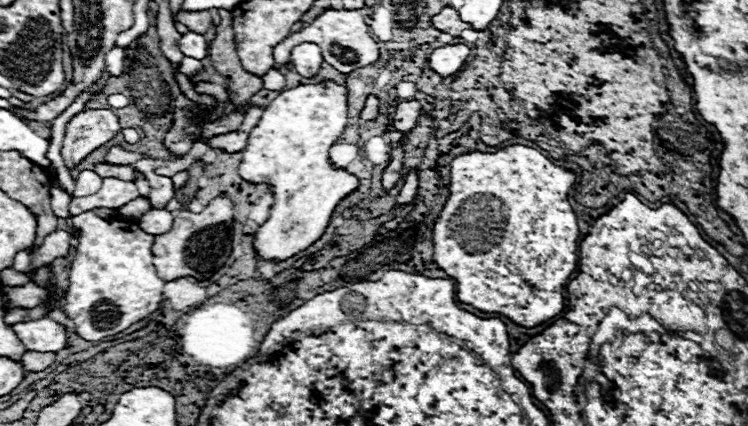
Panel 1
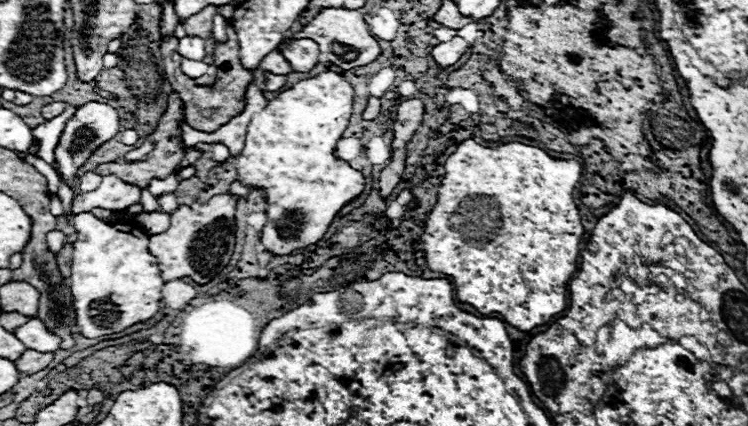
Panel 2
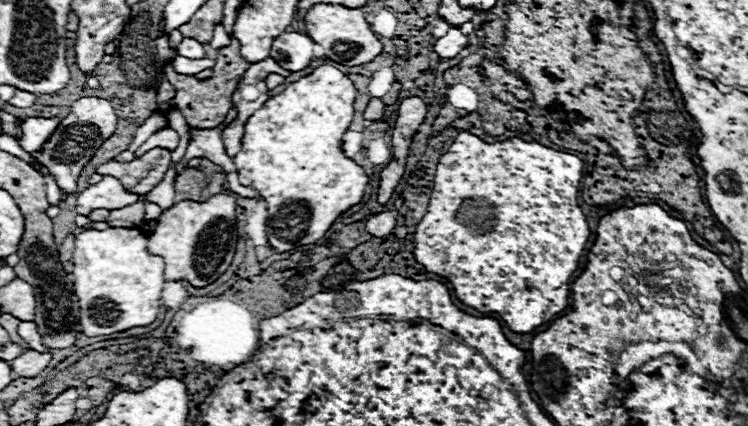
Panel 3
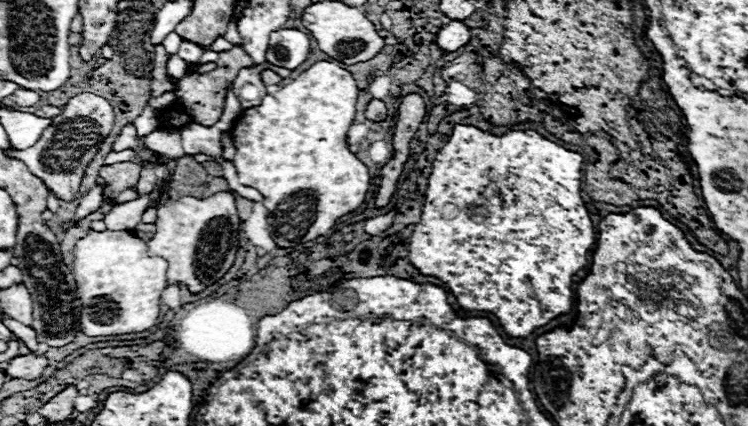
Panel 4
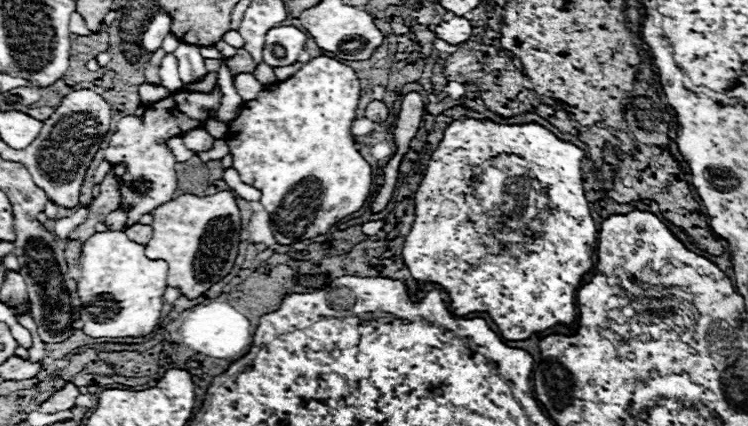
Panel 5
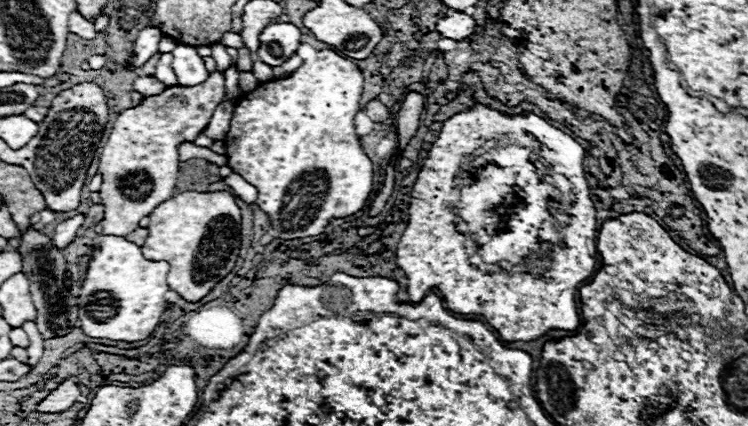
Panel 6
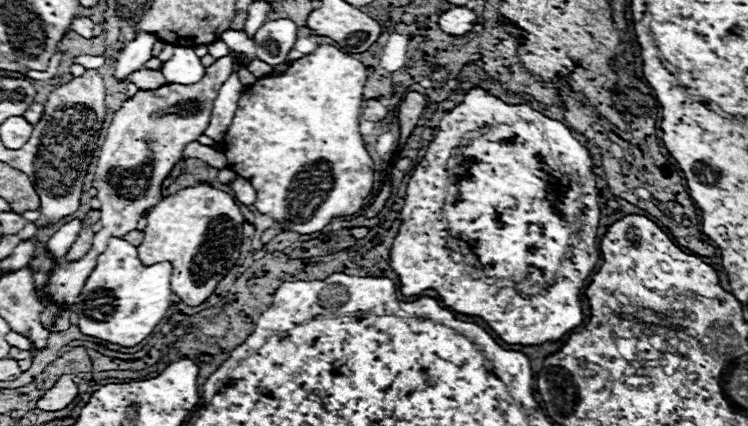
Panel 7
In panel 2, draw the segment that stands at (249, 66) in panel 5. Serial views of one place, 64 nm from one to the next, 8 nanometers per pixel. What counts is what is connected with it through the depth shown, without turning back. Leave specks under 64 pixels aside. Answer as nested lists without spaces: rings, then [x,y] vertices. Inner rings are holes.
[[[226,22],[226,42],[218,42],[214,46],[214,50],[222,51],[220,55],[226,55],[226,70],[218,68],[218,78],[216,78],[216,86],[198,86],[194,79],[182,74],[180,69],[180,59],[182,56],[176,51],[178,46],[178,38],[176,36],[164,36],[162,44],[160,44],[160,52],[164,58],[164,72],[172,84],[172,88],[180,94],[182,102],[184,102],[184,112],[186,112],[186,122],[194,128],[194,130],[202,130],[202,132],[214,132],[220,126],[228,124],[234,116],[238,116],[244,106],[246,106],[246,90],[248,84],[254,80],[252,74],[248,70],[242,68],[240,58],[238,58],[238,40],[236,40],[236,32],[232,28],[232,22]]]

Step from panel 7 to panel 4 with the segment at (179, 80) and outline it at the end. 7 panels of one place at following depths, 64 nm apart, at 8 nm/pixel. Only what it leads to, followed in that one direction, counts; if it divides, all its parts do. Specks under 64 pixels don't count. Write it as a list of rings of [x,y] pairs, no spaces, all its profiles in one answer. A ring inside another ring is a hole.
[[[184,40],[184,42],[180,44],[180,50],[178,50],[176,54],[178,54],[180,58],[184,58],[188,64],[194,64],[194,62],[198,62],[200,56],[204,54],[204,48],[198,46],[198,44],[194,44],[194,42]]]

